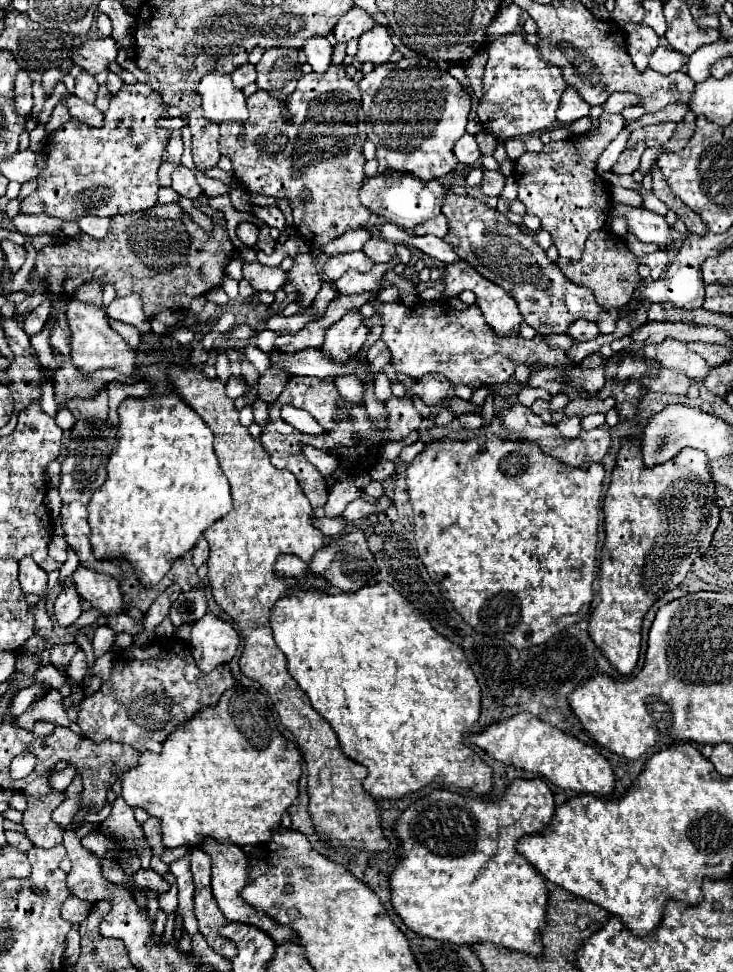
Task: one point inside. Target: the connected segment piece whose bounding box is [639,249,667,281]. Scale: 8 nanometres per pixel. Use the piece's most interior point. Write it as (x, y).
(657, 261)

